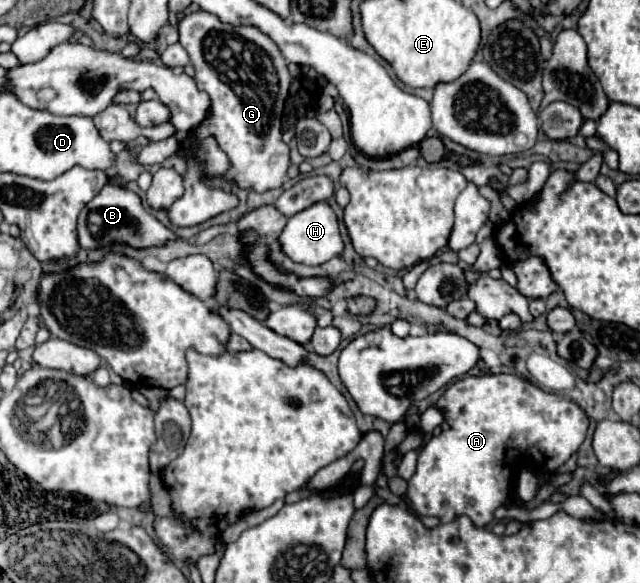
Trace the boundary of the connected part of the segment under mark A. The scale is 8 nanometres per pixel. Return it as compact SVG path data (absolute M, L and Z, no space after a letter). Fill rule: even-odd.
M511 373L459 379L441 395L435 407L443 411L449 429L433 435L419 453L417 471L407 481L407 497L419 515L437 517L441 523L467 515L475 527L487 527L495 519L495 509L503 497L499 485L503 483L501 473L505 473L505 469L513 467L515 461L525 455L531 457L533 463L541 463L541 471L557 473L557 469L565 465L573 453L577 453L589 429L589 417L577 401L543 391L531 381Z

